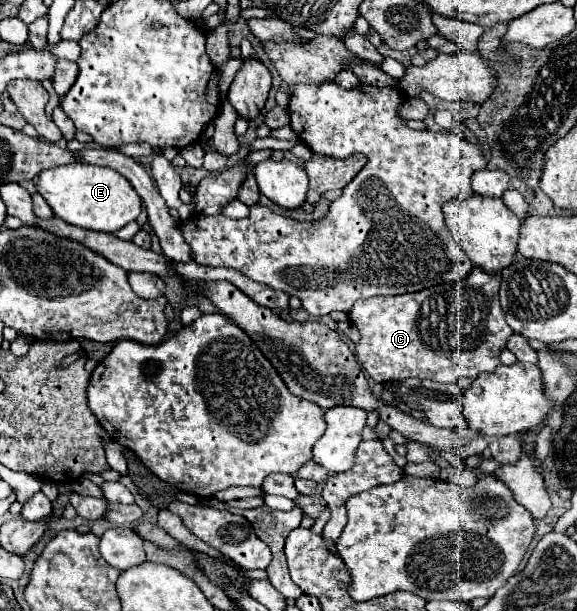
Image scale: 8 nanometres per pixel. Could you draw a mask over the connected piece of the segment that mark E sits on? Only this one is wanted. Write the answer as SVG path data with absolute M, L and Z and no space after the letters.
M70 163L70 165L46 169L38 175L36 187L38 187L38 193L52 207L56 217L82 229L114 233L126 223L136 221L136 217L142 211L142 199L134 191L130 181L126 181L118 171L110 167Z

